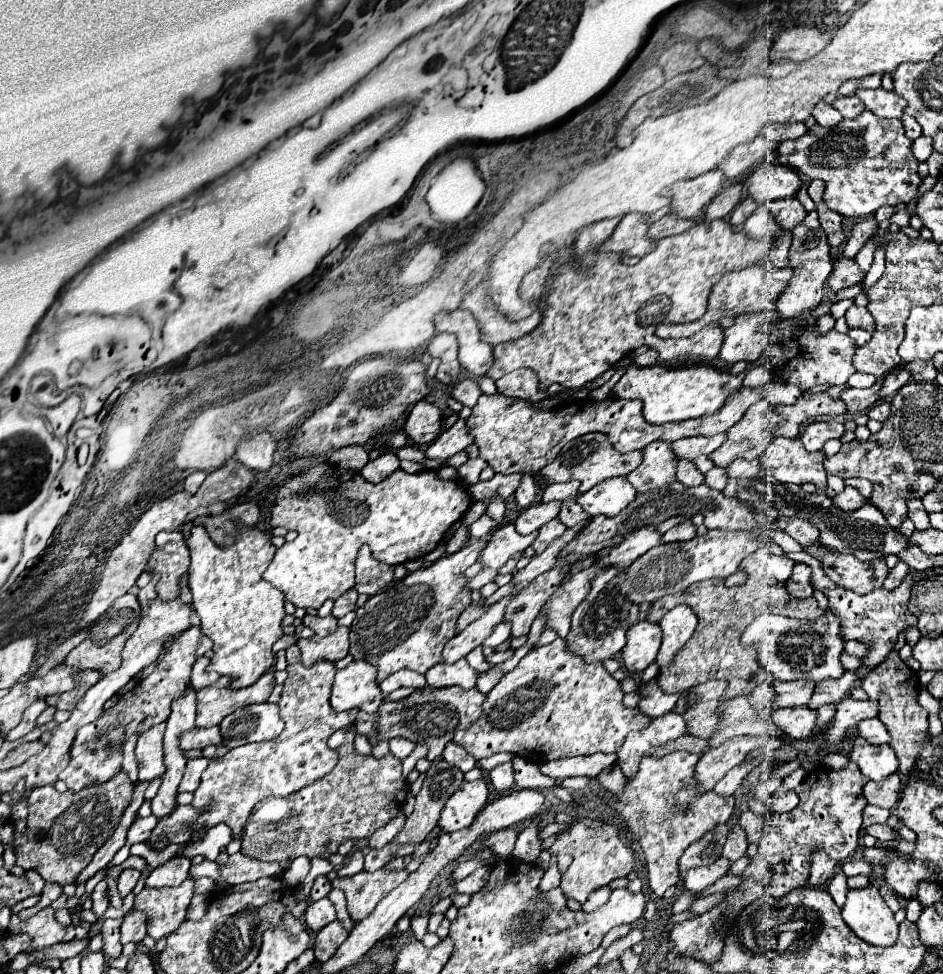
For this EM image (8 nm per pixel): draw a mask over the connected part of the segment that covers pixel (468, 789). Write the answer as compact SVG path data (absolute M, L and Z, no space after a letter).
M482 778L476 782L466 782L464 786L460 786L458 792L454 792L448 798L438 818L438 826L446 834L468 828L474 822L476 814L486 806L486 800L488 800L488 786Z

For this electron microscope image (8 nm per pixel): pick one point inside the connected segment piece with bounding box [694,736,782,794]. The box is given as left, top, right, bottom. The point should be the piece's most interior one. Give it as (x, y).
(716, 762)

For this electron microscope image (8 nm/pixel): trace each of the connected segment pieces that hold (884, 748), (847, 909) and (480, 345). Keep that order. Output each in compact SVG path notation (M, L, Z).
M864 738L854 740L850 760L858 764L858 768L868 780L884 780L898 770L898 758L890 744L874 746L868 744Z
M876 886L848 890L842 920L868 944L888 946L896 942L898 922Z
M458 308L454 312L438 314L436 316L436 330L456 334L458 344L460 344L458 360L468 372L472 372L476 376L484 376L490 370L490 366L494 364L492 346L482 342L478 324L468 310Z

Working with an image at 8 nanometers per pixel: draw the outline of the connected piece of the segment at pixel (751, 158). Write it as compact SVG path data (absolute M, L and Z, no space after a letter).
M758 136L756 140L752 140L750 144L738 146L730 152L728 160L724 164L720 164L718 168L724 168L724 174L732 180L736 176L740 176L742 172L752 170L754 166L758 166L762 162L762 158L772 150L772 142L766 140L766 136Z

